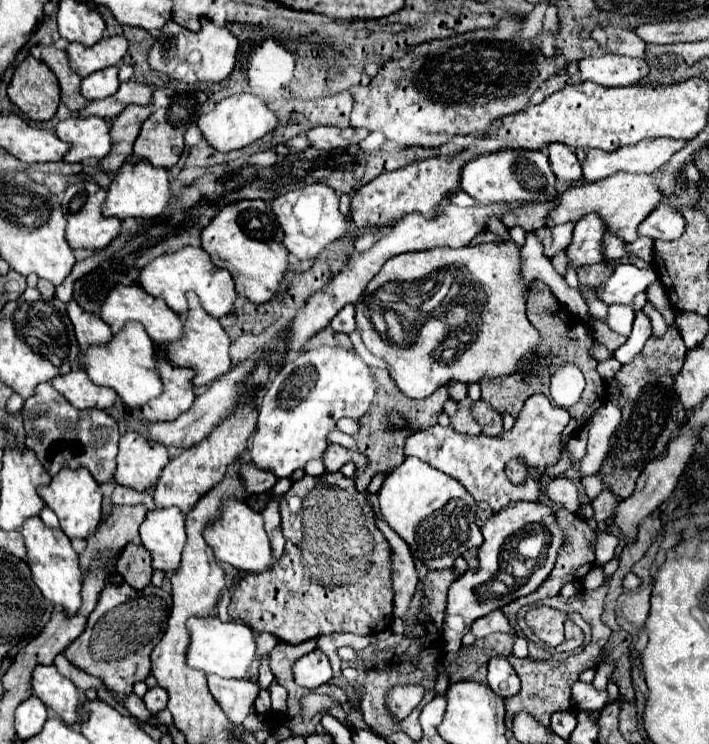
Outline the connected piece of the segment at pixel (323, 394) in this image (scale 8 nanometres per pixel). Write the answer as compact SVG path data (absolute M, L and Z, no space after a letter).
M320 346L286 362L268 384L248 458L278 478L290 478L310 460L324 460L328 434L344 416L362 418L376 400L378 380L356 348Z

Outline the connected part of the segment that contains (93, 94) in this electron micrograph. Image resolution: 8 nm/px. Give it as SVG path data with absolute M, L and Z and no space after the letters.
M106 68L90 74L88 78L82 80L80 92L86 100L96 100L96 98L108 98L118 90L118 68Z

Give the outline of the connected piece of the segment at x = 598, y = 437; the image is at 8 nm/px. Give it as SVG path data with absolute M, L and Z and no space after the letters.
M604 402L590 418L588 430L588 452L580 460L580 474L588 476L600 470L608 450L610 450L610 440L620 426L620 408L616 402Z

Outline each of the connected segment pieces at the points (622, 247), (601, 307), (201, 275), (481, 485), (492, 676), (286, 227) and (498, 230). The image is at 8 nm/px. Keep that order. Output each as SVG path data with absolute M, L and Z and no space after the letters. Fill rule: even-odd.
M610 232L610 234L604 236L604 256L606 256L610 262L612 262L612 260L618 260L618 258L624 258L624 256L628 256L628 258L638 258L634 252L630 252L630 250L626 248L626 242L618 240L618 236L616 236L614 232Z
M588 294L588 312L590 312L590 316L592 318L596 318L596 320L602 320L602 322L606 322L606 318L608 318L608 306L604 304L604 302L600 302L598 298L596 298L596 294Z
M184 246L176 252L168 252L168 254L154 258L140 272L140 286L154 298L162 298L180 316L184 316L188 312L186 292L190 292L190 290L198 294L202 308L214 318L226 316L236 302L236 290L234 290L234 280L232 280L230 272L226 268L216 268L204 250L194 248L194 246Z
M534 394L524 402L524 408L516 416L516 422L510 430L504 430L500 436L468 436L460 434L452 428L426 428L410 434L406 438L404 454L406 456L420 456L424 462L432 464L434 468L450 474L452 478L460 480L468 492L474 496L476 502L486 500L494 512L502 512L512 502L536 502L542 496L542 474L546 466L552 466L560 460L564 438L562 430L566 428L570 416L568 410L546 398L544 394ZM510 460L522 460L526 468L536 468L540 476L532 476L528 472L528 478L524 484L512 484L504 472L506 464Z
M494 656L488 662L488 686L502 698L514 696L520 690L520 680L506 656Z
M310 184L300 190L286 192L272 202L272 210L276 212L280 226L284 230L284 246L298 260L314 260L330 242L336 242L354 230L350 216L344 216L338 210L338 196L328 188L328 184Z
M491 216L486 220L486 229L492 232L492 234L496 234L496 236L500 236L502 240L508 240L510 238L510 234L508 234L508 228L498 220L495 216Z

